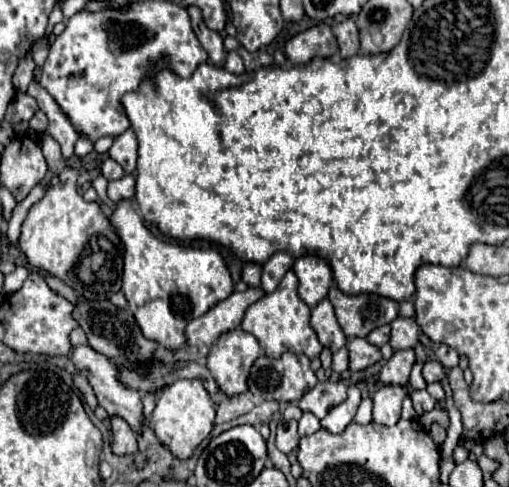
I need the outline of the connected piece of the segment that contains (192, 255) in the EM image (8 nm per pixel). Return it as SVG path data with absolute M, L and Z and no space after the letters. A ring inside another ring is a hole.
M120 201L110 221L126 247L121 289L142 335L168 351L182 349L186 345L184 327L188 319L202 317L212 305L224 301L232 293L232 277L222 255L214 247L192 249L154 237L130 201Z

